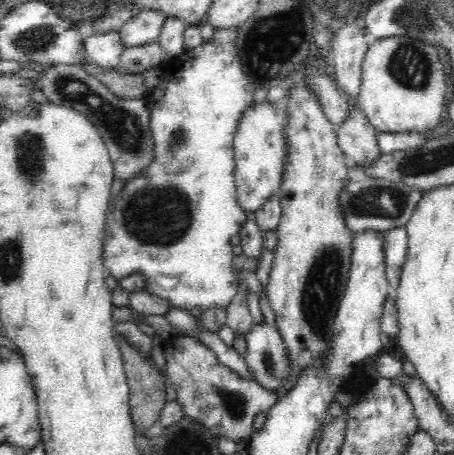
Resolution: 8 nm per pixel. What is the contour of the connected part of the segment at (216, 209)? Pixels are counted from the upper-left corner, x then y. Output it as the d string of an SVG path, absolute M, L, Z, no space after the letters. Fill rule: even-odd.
M215 28L213 30L213 39L204 41L200 46L192 48L171 61L161 63L161 74L159 83L153 90L144 96L145 104L149 108L149 127L151 139L153 140L153 159L151 163L138 175L129 178L124 182L122 190L115 198L113 209L107 216L106 229L103 239L103 269L106 275L113 276L118 281L133 274L139 274L144 279L144 289L167 302L179 310L191 310L194 307L200 307L203 310L210 309L212 306L227 310L229 303L235 298L236 289L240 281L233 274L233 246L231 245L231 236L240 233L247 223L246 212L237 201L236 185L234 182L234 133L237 132L239 121L243 113L254 105L253 92L255 87L247 74L241 68L239 54L235 50L235 39L237 39L238 28L225 30Z

